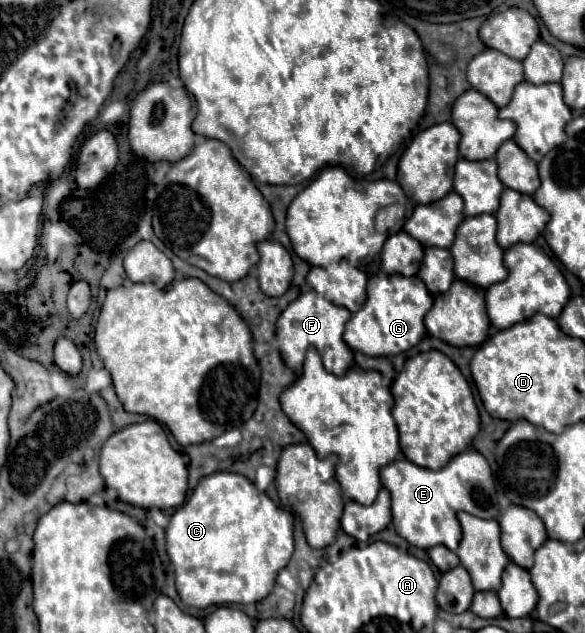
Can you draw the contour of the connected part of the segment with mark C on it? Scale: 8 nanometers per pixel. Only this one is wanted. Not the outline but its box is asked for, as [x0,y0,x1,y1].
[166,473,292,607]

